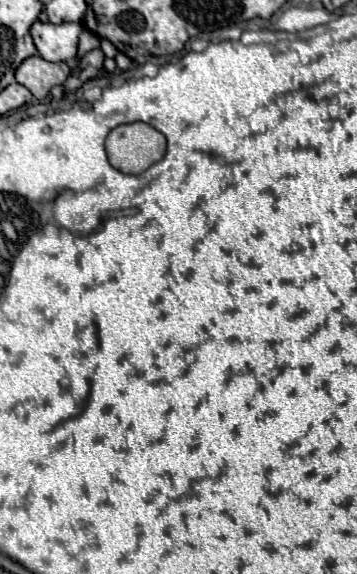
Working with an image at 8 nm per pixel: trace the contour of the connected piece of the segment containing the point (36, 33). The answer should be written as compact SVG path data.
M36 20L30 28L32 40L40 56L48 62L66 62L76 56L80 24L52 24Z

